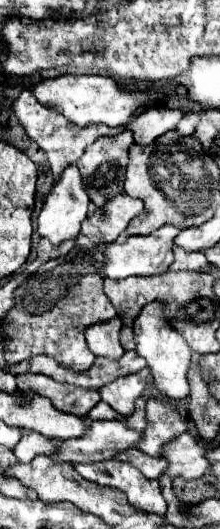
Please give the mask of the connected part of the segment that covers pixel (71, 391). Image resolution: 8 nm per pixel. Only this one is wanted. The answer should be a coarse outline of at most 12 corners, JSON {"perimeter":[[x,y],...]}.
{"perimeter":[[16,375],[18,391],[52,399],[58,411],[86,417],[98,389],[58,383],[46,375]]}

